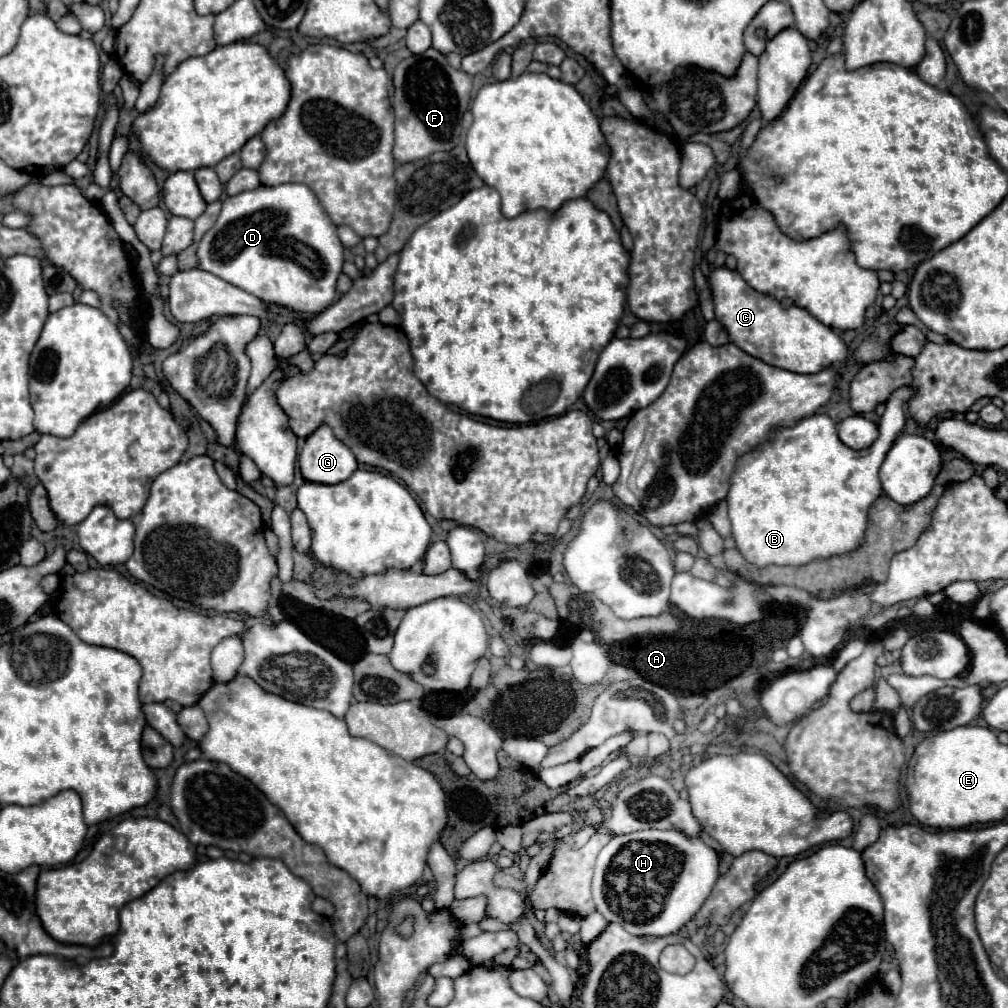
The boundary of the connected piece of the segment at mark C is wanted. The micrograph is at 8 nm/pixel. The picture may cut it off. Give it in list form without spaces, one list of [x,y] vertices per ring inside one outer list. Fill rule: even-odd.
[[[723,266],[714,269],[709,276],[715,318],[723,324],[729,340],[743,352],[789,372],[815,374],[823,368],[833,368],[837,374],[843,372],[847,362],[845,342],[807,310],[799,306],[783,308],[775,298],[755,292],[745,284],[739,272]]]

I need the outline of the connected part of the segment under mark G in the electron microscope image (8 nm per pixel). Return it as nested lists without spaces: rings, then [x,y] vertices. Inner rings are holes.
[[[329,426],[317,428],[299,454],[299,470],[307,482],[339,484],[357,470],[351,450],[341,444]]]

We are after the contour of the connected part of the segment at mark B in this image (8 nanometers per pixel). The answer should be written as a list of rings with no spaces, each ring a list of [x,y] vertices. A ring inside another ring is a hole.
[[[907,386],[897,388],[891,394],[878,424],[879,438],[867,450],[855,452],[845,448],[837,436],[835,422],[825,414],[813,414],[799,420],[793,428],[781,428],[773,442],[765,442],[761,448],[741,456],[731,480],[727,506],[733,540],[743,558],[755,566],[803,566],[813,560],[829,560],[833,556],[855,552],[865,542],[869,506],[881,494],[879,468],[897,436],[905,430],[903,402],[907,402],[909,396],[911,388]]]

